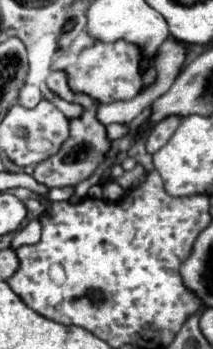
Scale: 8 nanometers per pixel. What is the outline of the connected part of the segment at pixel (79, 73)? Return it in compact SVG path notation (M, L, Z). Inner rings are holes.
M95 42L93 46L81 50L77 56L77 62L65 68L67 84L71 86L71 92L75 94L87 94L89 98L95 98L99 104L111 104L119 100L131 100L141 90L149 88L157 80L157 72L153 64L149 62L147 68L141 68L141 62L145 60L143 50L131 42Z

